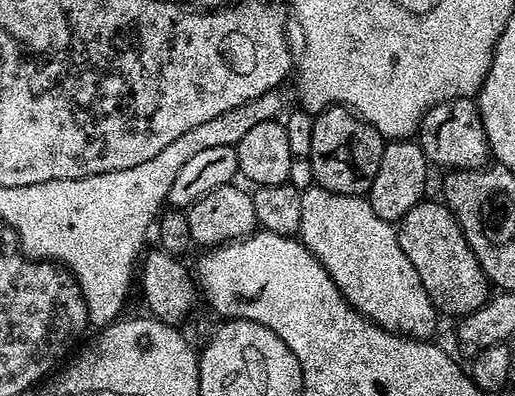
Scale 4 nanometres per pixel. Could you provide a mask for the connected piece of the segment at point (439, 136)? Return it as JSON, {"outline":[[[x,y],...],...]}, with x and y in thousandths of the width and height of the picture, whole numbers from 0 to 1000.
{"outline":[[[909,242],[864,253],[858,263],[831,275],[812,316],[808,361],[817,369],[829,407],[843,412],[845,404],[858,429],[942,424],[950,407],[944,402],[953,402],[955,394],[928,265]]]}

